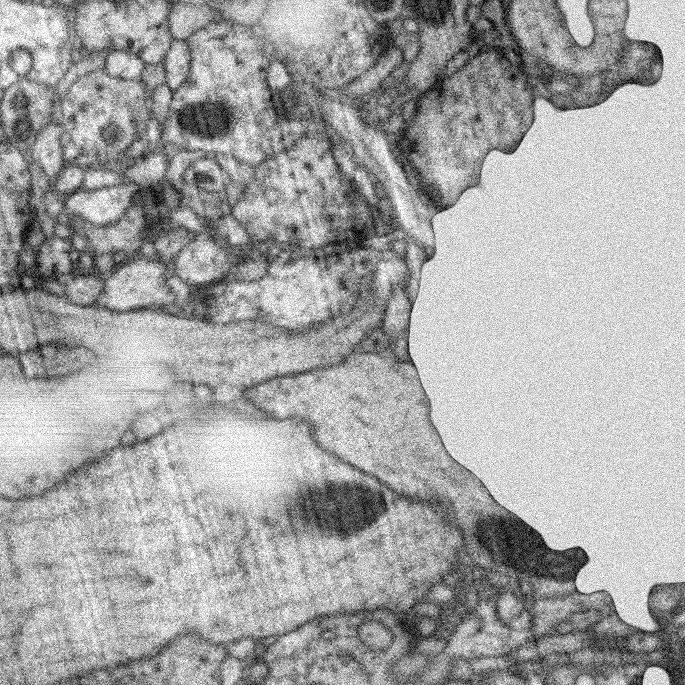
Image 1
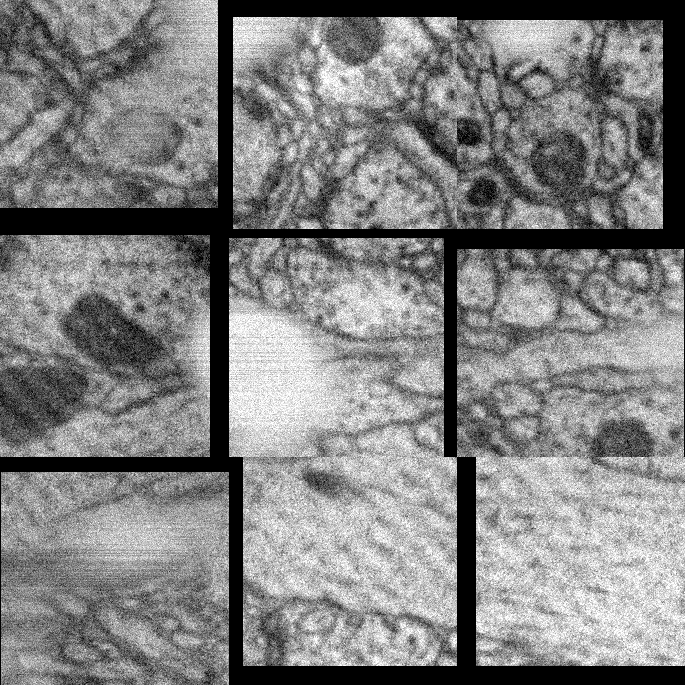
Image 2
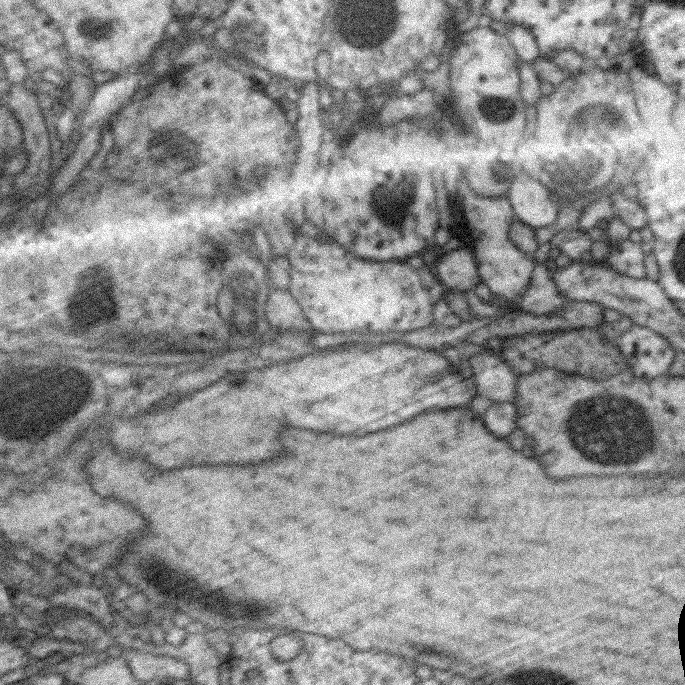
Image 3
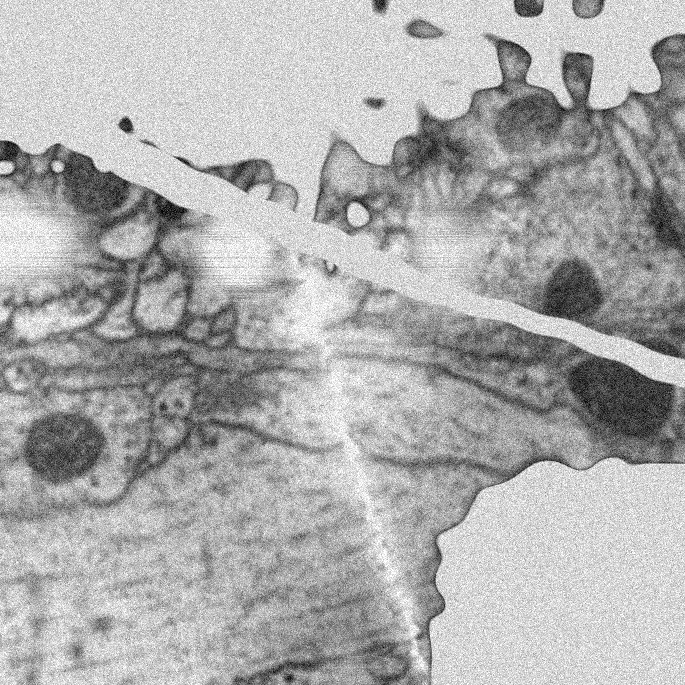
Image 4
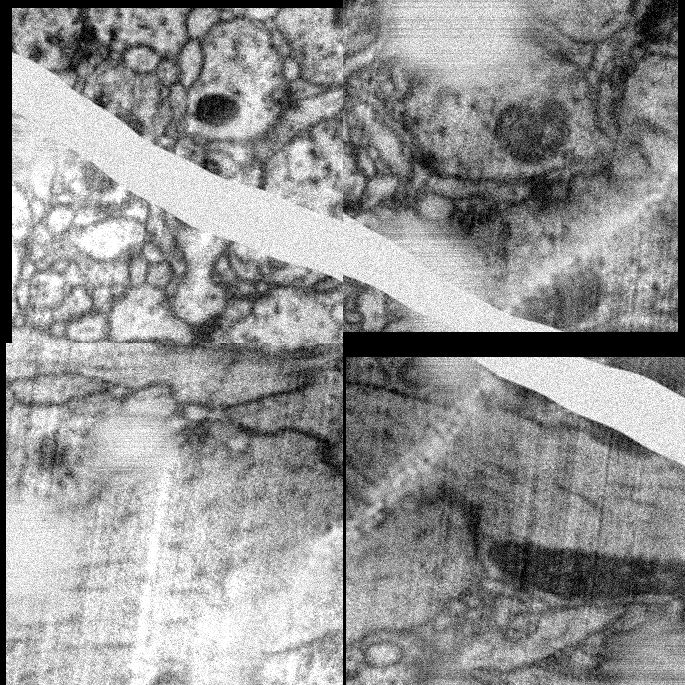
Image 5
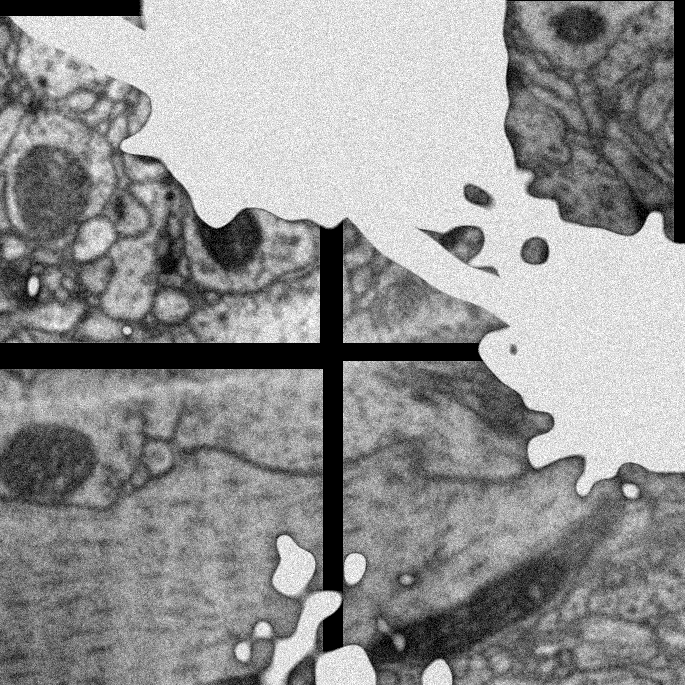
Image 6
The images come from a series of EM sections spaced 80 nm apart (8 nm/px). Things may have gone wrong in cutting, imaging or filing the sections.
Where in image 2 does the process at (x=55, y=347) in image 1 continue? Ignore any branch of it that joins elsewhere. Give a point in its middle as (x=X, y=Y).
(x=606, y=380)

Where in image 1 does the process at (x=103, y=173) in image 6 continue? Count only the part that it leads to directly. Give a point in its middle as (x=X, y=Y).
(x=103, y=115)

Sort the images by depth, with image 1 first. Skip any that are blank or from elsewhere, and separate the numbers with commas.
1, 5, 2, 4, 3, 6

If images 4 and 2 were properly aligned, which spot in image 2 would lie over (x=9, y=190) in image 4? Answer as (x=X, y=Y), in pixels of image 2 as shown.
(x=648, y=173)

